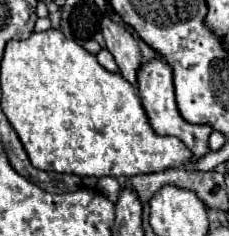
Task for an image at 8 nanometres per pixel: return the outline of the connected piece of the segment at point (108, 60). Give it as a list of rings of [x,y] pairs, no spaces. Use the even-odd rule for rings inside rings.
[[[101,49],[101,51],[99,51],[97,61],[99,61],[107,71],[111,71],[111,73],[115,73],[115,71],[117,71],[117,63],[115,63],[113,55],[111,55],[107,49]]]

